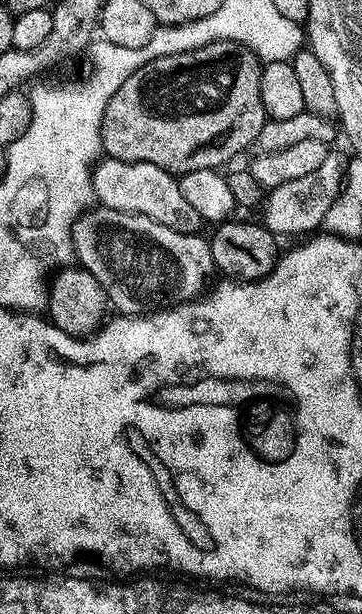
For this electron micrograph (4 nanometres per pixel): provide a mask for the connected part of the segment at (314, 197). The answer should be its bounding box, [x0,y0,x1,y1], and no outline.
[260,153,343,237]

